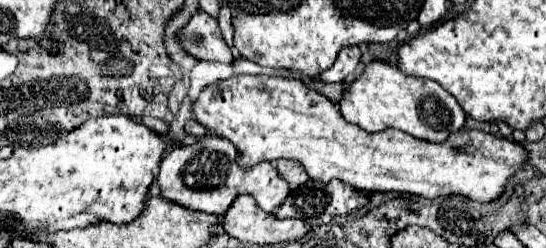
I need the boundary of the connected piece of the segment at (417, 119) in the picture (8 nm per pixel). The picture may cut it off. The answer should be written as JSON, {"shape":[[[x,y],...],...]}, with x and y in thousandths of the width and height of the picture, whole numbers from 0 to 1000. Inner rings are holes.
{"shape":[[[683,246],[668,270],[661,310],[654,310],[632,367],[625,415],[625,456],[639,496],[658,504],[672,536],[694,536],[705,520],[734,520],[764,560],[811,577],[826,536],[844,528],[852,504],[852,448],[826,375],[815,375],[808,343],[786,319],[742,310],[727,270],[701,246]]]}

